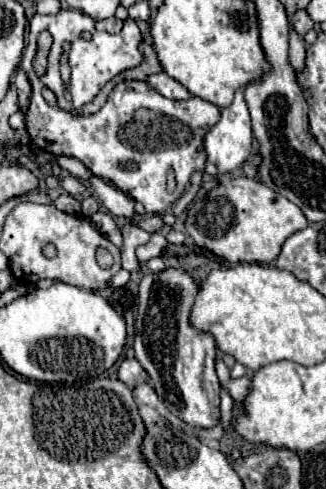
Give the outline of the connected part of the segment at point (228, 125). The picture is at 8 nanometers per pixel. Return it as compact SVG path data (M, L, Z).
M243 90L235 92L233 104L221 110L221 120L207 132L205 150L209 162L213 162L219 172L233 172L249 158L253 150L253 130Z

